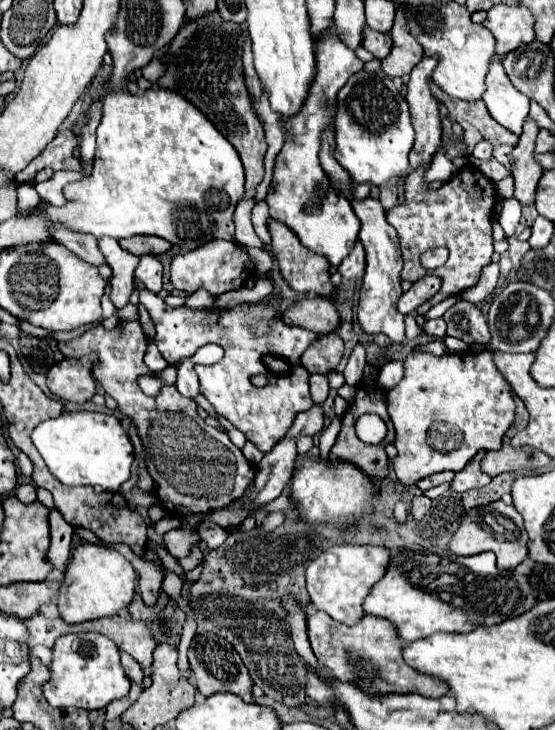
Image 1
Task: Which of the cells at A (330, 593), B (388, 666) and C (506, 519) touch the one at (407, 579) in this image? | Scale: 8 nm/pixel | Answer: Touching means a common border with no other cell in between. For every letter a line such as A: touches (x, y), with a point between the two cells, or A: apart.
A: touches (375, 583)
B: touches (390, 622)
C: touches (480, 553)

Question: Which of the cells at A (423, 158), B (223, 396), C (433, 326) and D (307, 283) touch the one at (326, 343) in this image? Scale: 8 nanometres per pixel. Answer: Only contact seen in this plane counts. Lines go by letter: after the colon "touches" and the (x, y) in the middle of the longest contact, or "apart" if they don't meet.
A: apart
B: touches (303, 353)
C: apart
D: apart

